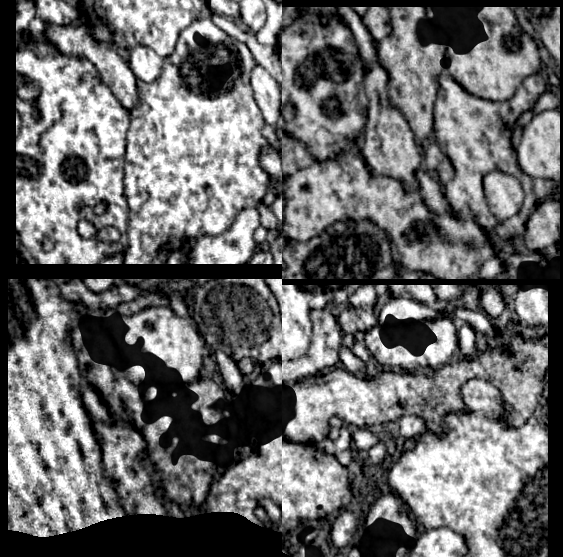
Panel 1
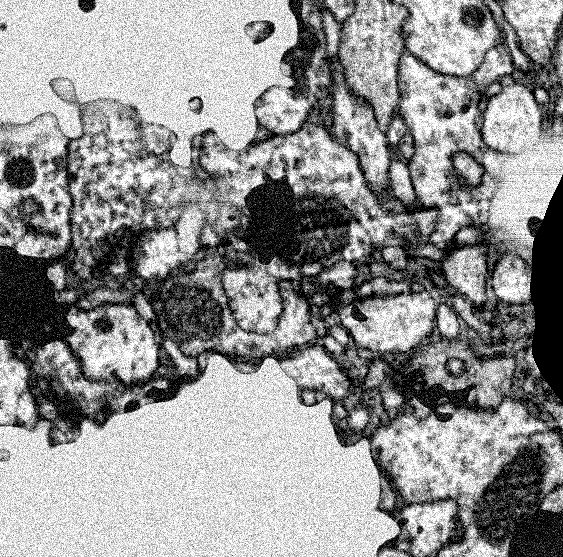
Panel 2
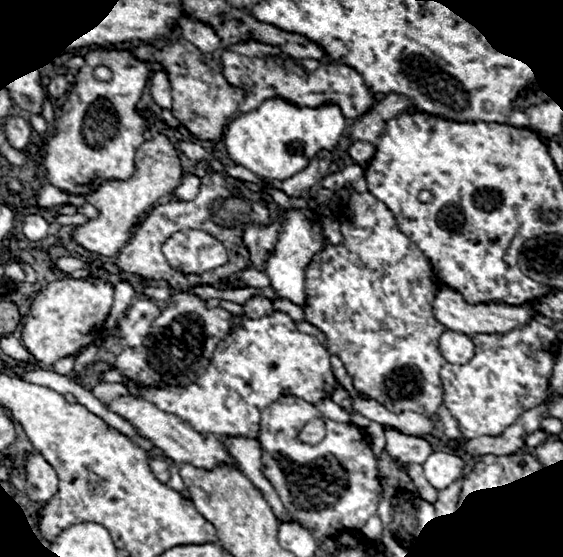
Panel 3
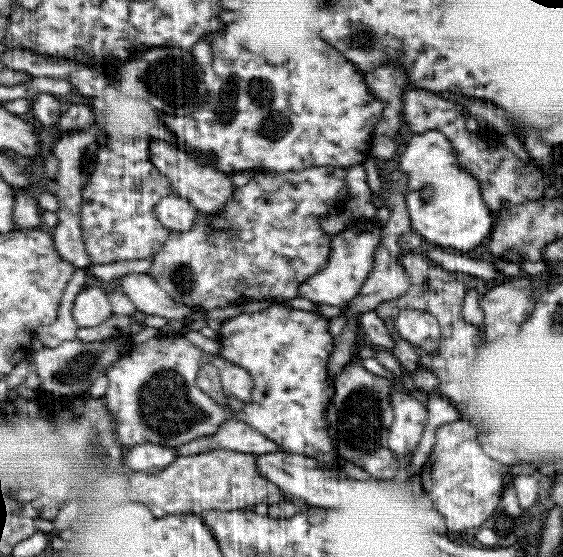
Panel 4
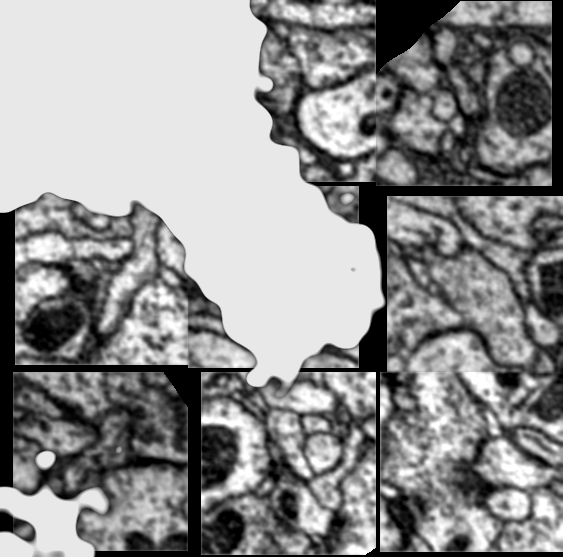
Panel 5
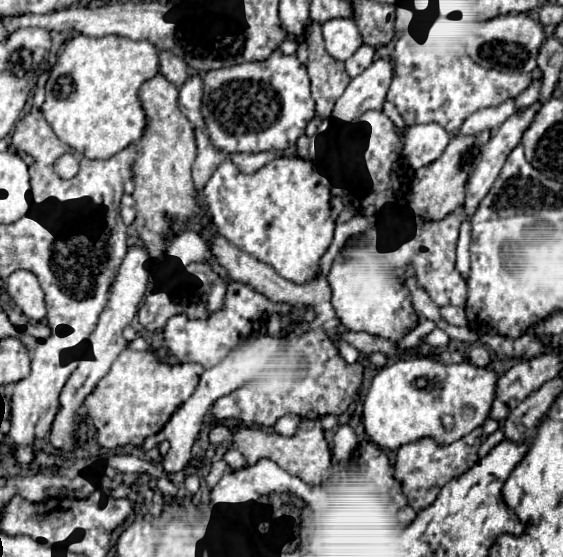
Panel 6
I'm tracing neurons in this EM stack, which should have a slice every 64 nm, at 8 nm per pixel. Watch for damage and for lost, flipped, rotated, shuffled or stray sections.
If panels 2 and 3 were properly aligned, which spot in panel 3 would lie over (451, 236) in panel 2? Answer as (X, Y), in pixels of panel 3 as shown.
(69, 425)

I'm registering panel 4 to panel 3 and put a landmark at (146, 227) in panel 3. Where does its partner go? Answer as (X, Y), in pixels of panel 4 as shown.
(471, 356)

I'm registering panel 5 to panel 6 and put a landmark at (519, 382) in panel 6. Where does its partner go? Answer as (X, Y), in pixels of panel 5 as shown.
(68, 439)

